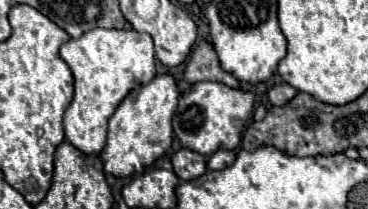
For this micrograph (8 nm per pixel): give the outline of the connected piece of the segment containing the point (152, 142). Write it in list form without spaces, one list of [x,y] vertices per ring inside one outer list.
[[[170,73],[156,75],[148,85],[132,89],[110,117],[108,141],[102,149],[104,171],[114,177],[142,175],[172,145],[172,117],[178,105],[178,85]]]

